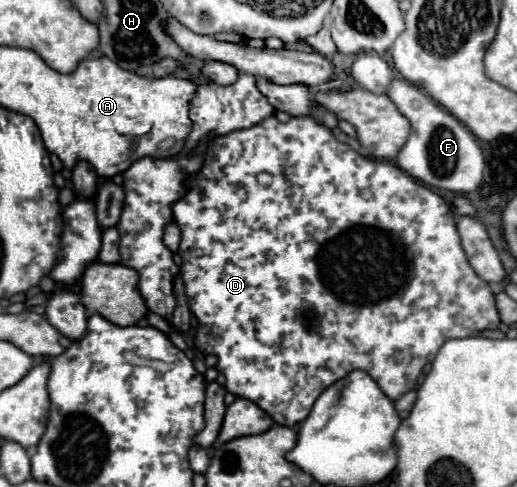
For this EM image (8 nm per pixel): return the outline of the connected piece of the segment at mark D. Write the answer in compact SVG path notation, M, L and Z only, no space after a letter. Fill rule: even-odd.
M269 116L251 128L217 136L207 148L203 168L189 178L189 192L173 204L173 218L181 228L181 278L185 282L189 308L197 320L207 326L199 328L195 346L205 354L217 356L217 368L225 374L225 388L231 394L255 402L281 426L295 426L305 420L317 396L353 370L367 372L391 400L397 400L415 388L423 366L433 362L445 340L467 338L485 328L497 328L501 322L495 308L495 294L467 262L449 204L395 164L351 150L347 144L335 140L331 130L307 116L297 116L289 122L279 122L275 116ZM307 314L313 314L317 328L307 328Z

